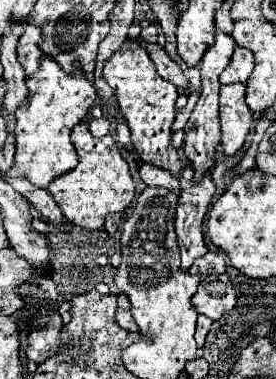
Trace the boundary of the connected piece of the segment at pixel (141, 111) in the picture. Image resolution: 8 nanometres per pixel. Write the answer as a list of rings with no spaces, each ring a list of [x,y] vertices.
[[[127,39],[121,45],[121,49],[117,53],[113,53],[113,57],[105,63],[103,77],[115,91],[121,115],[129,123],[133,149],[137,151],[141,161],[161,167],[161,169],[169,171],[173,177],[179,177],[183,165],[179,161],[177,149],[171,145],[171,135],[173,135],[171,125],[175,121],[175,101],[179,95],[177,87],[173,83],[165,81],[157,73],[153,61],[149,59],[149,51],[133,39]]]

